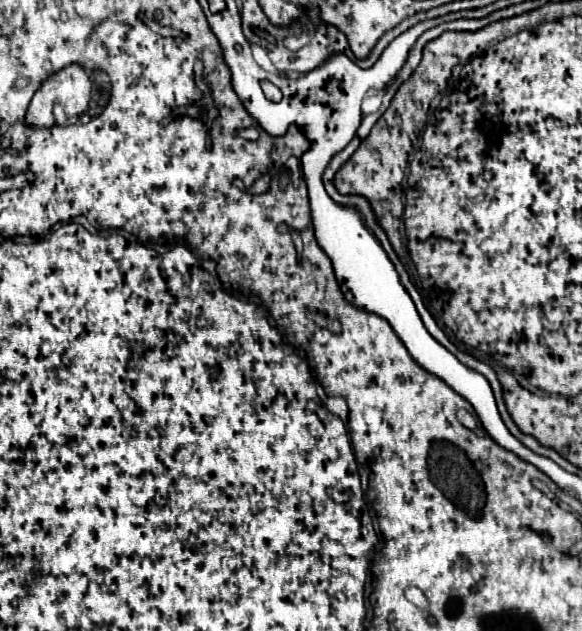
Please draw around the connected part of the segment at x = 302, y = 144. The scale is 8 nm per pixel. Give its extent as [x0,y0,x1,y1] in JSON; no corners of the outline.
[285,126,309,156]

